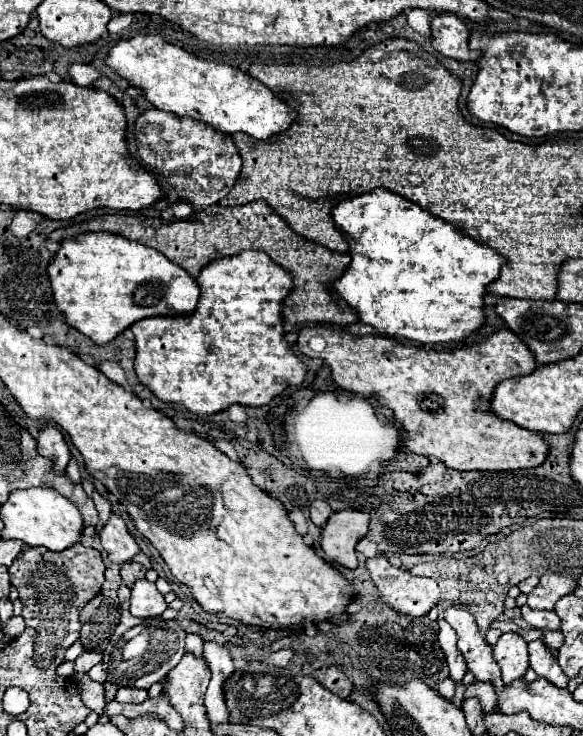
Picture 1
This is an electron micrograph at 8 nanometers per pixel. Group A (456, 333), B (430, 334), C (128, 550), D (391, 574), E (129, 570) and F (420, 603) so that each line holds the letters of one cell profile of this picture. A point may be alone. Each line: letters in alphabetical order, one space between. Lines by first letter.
A B
C
D F
E

